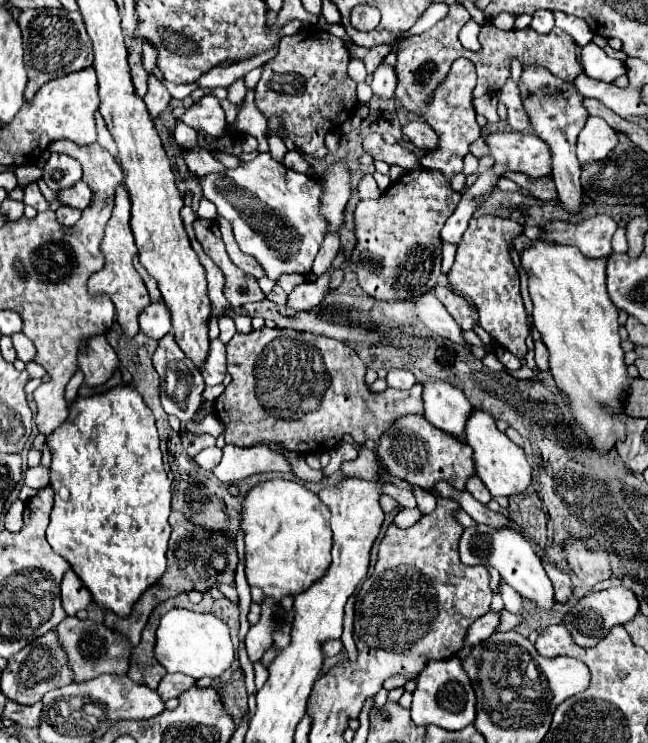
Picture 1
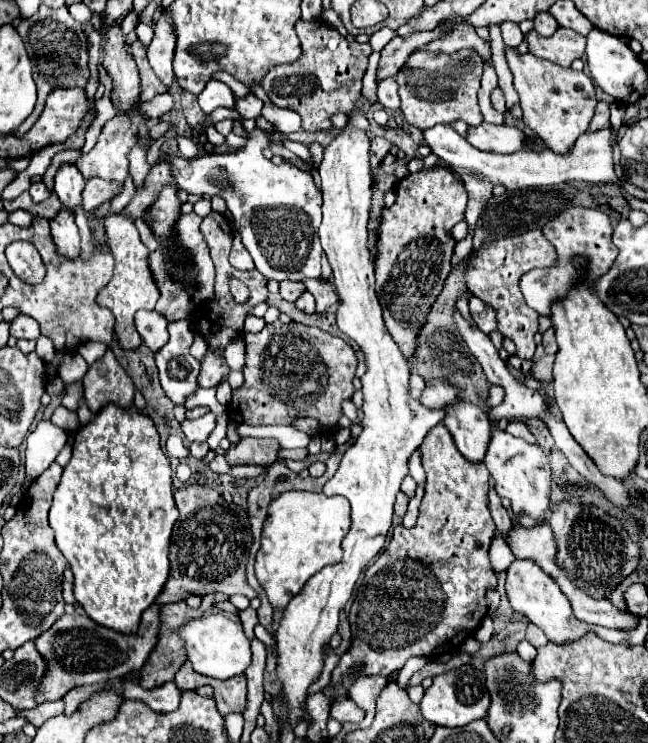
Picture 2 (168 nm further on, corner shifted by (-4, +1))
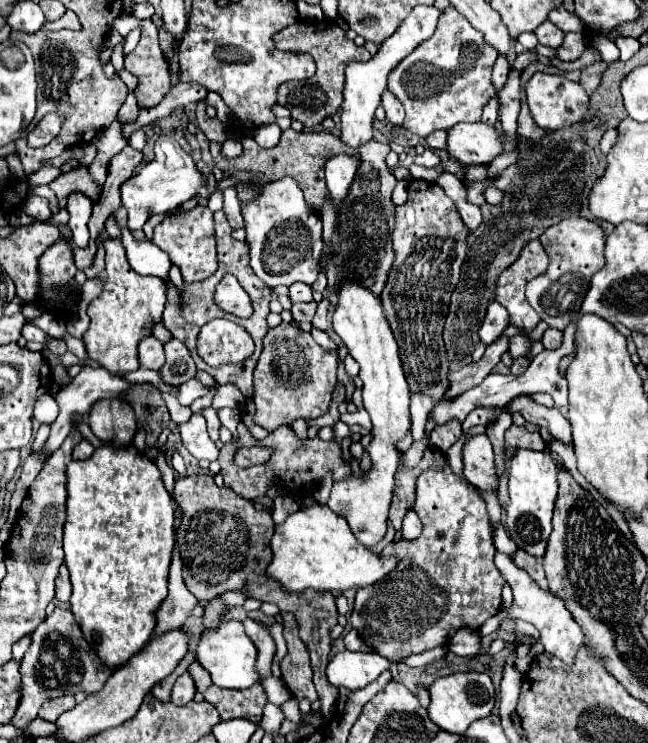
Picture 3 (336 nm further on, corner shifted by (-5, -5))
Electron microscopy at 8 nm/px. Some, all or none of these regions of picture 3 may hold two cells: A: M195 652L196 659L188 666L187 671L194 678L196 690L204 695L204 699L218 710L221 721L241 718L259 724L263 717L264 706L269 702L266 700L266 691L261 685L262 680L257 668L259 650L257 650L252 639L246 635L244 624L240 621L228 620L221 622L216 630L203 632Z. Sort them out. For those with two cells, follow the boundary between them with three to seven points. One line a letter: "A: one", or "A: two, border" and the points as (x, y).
A: two, border (197, 659), (207, 671), (211, 680), (220, 686), (233, 689), (248, 689), (260, 682)

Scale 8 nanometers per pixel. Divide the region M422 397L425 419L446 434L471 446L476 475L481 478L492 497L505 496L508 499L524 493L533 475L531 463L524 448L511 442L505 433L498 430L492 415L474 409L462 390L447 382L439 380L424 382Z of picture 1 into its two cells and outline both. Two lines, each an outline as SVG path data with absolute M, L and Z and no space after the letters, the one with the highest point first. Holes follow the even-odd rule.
M430 380L423 383L424 415L428 422L446 434L466 441L467 419L474 406L459 387L447 382Z
M473 409L467 419L465 443L472 448L472 461L475 463L476 475L481 478L492 497L510 498L524 493L529 486L533 468L524 448L514 444L505 433L500 432L492 415Z

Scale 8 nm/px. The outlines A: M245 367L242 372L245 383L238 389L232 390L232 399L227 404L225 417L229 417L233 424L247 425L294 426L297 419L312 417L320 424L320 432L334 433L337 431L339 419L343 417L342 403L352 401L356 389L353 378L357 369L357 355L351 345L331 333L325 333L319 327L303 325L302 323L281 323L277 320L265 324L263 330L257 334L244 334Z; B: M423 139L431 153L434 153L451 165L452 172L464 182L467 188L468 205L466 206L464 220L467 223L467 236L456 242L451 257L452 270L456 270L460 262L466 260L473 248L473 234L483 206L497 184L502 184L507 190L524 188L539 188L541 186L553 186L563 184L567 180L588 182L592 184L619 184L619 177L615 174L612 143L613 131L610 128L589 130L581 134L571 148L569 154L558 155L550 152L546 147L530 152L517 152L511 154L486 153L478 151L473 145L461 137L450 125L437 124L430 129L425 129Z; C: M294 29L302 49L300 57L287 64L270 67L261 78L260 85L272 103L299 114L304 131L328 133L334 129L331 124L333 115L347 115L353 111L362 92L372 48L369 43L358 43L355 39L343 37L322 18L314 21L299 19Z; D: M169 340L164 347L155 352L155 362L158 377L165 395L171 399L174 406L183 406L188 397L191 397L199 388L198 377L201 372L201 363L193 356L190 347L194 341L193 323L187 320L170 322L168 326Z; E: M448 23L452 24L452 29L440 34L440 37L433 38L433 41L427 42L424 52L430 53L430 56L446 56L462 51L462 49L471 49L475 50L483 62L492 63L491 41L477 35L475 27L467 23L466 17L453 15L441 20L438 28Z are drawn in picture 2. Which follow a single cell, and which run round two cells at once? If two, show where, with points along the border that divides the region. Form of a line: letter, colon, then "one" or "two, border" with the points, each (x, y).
A: one
B: one
C: one
D: one
E: one

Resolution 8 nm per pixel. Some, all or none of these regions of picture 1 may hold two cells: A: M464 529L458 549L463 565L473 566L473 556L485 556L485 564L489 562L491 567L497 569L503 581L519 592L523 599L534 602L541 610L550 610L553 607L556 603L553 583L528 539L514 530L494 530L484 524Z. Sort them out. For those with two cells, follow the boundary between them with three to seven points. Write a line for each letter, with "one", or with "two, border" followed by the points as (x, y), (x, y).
A: one

